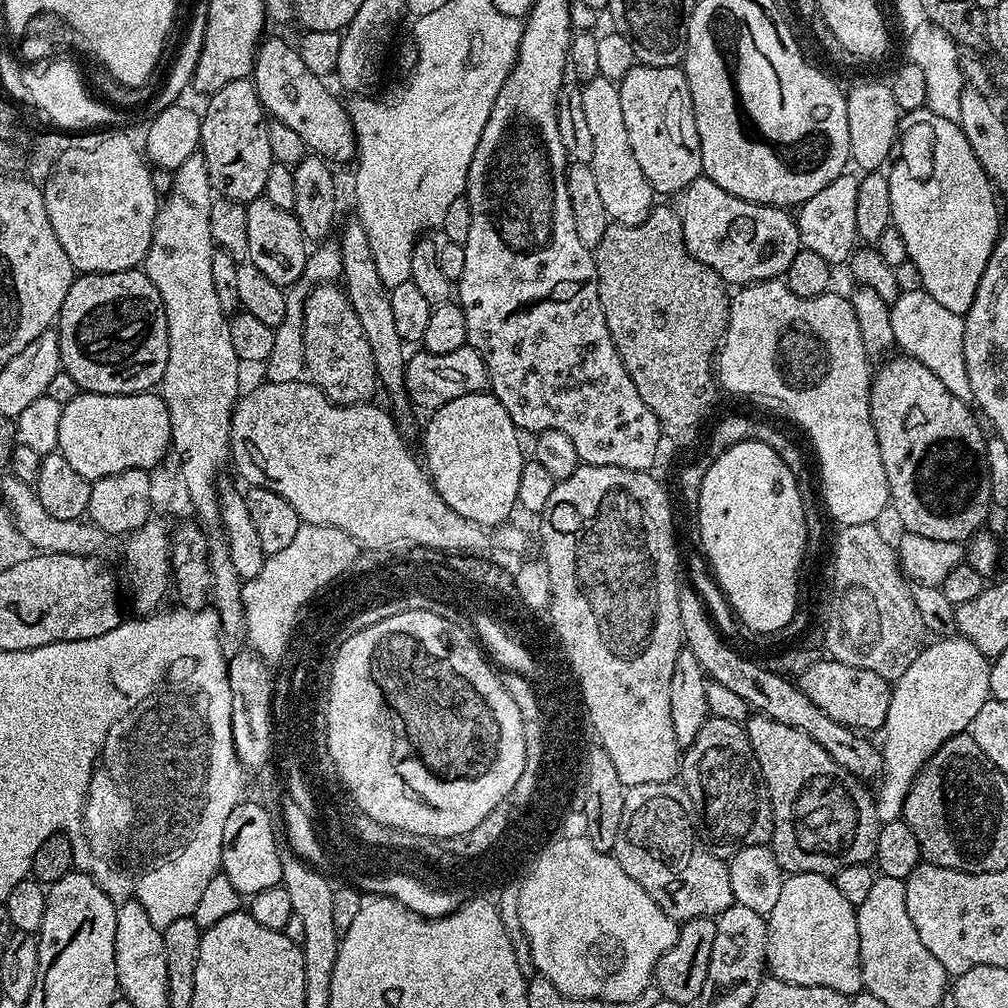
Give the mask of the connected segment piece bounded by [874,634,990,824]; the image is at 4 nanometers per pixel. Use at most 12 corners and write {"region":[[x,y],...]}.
{"region":[[933,639],[891,685],[874,792],[901,819],[938,746],[990,699],[975,639]]}

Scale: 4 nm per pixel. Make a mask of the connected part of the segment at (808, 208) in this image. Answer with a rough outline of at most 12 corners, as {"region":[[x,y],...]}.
{"region":[[858,179],[822,186],[795,213],[800,243],[833,266],[858,247]]}

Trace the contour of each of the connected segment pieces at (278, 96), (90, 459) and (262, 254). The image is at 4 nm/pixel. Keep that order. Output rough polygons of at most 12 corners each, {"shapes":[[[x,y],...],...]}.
{"shapes":[[[269,35],[251,81],[271,119],[339,166],[356,154],[348,109],[299,47]],[[152,390],[81,391],[57,449],[82,478],[152,470],[171,443]],[[246,205],[247,263],[287,289],[310,251],[295,212]]]}

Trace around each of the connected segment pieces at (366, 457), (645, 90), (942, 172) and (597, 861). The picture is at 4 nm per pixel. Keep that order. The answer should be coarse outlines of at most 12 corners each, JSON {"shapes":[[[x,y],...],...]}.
{"shapes":[[[303,379],[236,401],[231,463],[362,549],[472,554],[391,411]],[[683,67],[618,82],[630,150],[653,193],[704,171]],[[901,115],[891,227],[962,318],[1002,227],[959,123]],[[585,835],[523,874],[514,916],[564,996],[630,1002],[677,921]]]}

